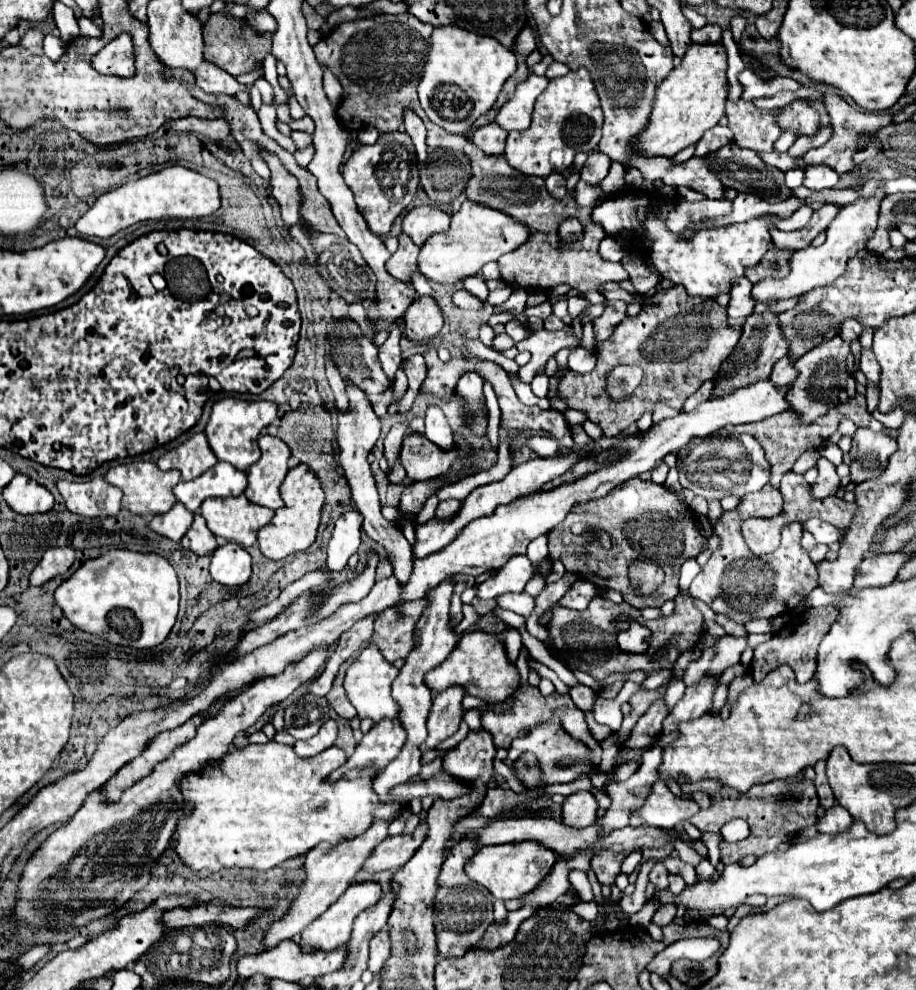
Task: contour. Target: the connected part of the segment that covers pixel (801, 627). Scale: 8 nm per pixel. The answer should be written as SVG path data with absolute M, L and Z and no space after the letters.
M821 606L821 608L809 608L805 610L797 620L793 620L789 626L781 628L773 640L759 644L755 648L753 656L753 678L755 682L761 682L771 670L787 664L795 670L797 682L807 682L813 678L817 670L817 650L821 644L821 638L829 632L829 626L837 618L837 608L835 606Z

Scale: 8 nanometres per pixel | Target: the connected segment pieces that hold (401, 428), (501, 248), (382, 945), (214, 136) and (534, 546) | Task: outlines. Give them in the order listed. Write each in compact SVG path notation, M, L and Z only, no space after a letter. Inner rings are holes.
M395 424L385 438L385 458L389 460L389 464L393 464L399 456L399 448L401 448L405 430L407 430L407 424Z
M465 200L461 210L453 214L451 228L445 234L433 234L425 242L425 246L421 246L417 268L425 278L453 286L469 276L479 274L487 262L499 260L503 254L521 246L527 238L529 238L529 228L525 224L515 222L513 218L509 218L499 210L485 208L481 204Z
M383 930L383 932L377 932L371 940L371 956L369 956L369 970L373 974L379 974L379 970L383 968L385 960L389 958L391 954L391 942L389 942L389 934Z
M179 118L179 120L171 120L169 126L177 132L195 132L195 134L203 134L211 140L225 140L231 132L227 120L223 120L223 118L215 118L215 120Z
M543 534L541 538L535 538L535 540L529 544L529 548L527 548L527 558L529 558L531 562L543 562L543 560L549 558L549 554L547 554L547 534Z

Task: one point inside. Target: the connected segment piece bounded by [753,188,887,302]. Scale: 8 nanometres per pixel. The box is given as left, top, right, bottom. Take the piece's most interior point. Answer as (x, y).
(811, 267)

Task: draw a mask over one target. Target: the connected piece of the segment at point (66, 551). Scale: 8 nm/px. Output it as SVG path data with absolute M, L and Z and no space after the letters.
M49 548L31 574L31 586L43 586L55 576L65 574L75 562L73 548Z

